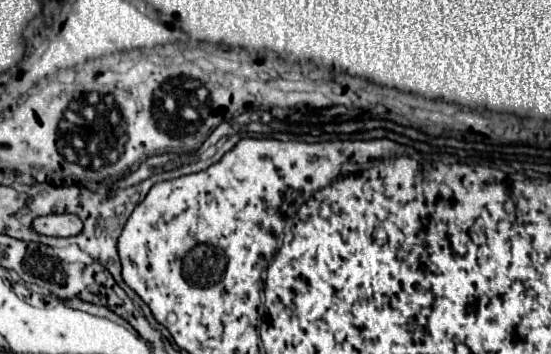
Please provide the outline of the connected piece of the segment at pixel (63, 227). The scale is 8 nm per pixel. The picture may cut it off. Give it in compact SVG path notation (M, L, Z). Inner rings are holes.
M46 215L34 219L32 227L42 235L74 237L82 233L82 219L78 215Z

